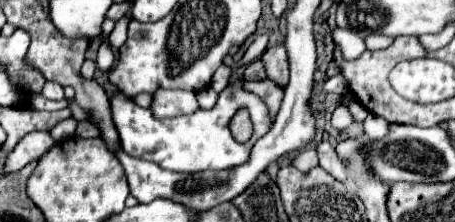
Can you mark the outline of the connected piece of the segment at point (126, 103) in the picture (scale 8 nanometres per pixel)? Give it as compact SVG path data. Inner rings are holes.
M233 82L219 94L219 100L211 110L199 108L195 114L189 114L189 116L159 120L153 116L151 110L145 110L133 104L123 94L117 94L111 98L111 108L113 108L113 122L119 132L121 148L129 156L151 160L165 170L195 174L203 170L233 168L235 164L243 164L247 160L255 140L259 140L271 128L267 106L263 104L263 100L257 100L257 98L259 96L251 92L243 92L243 82ZM239 108L247 108L253 122L253 136L245 144L237 144L229 130L229 122Z

